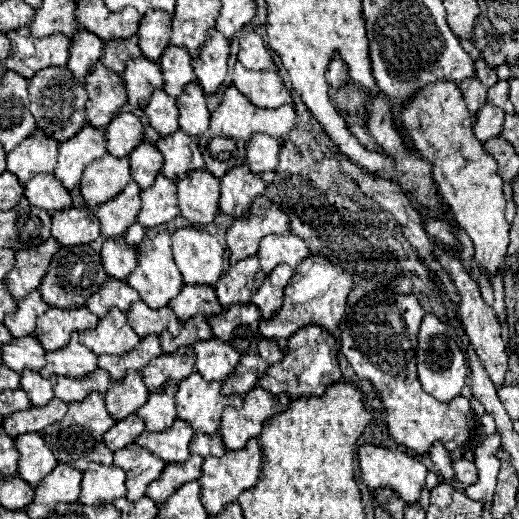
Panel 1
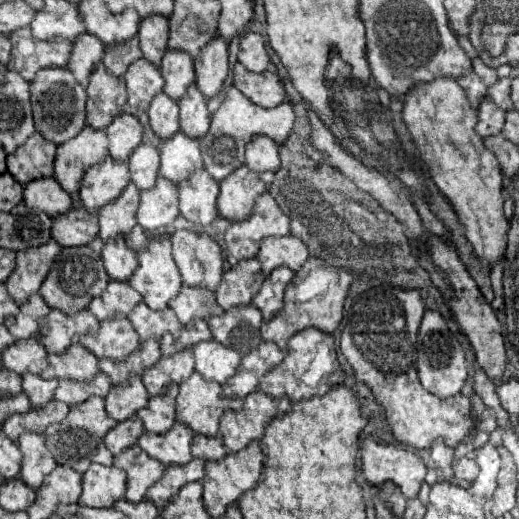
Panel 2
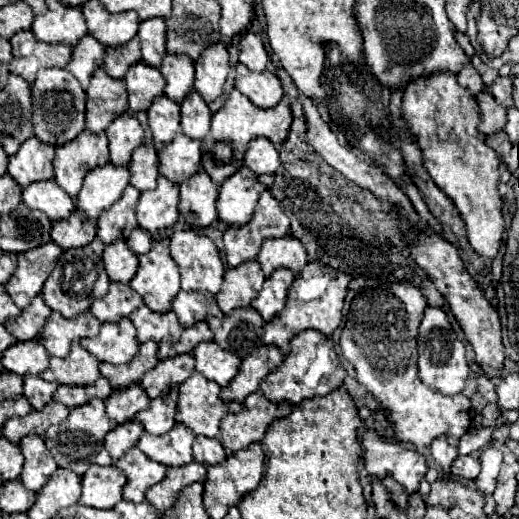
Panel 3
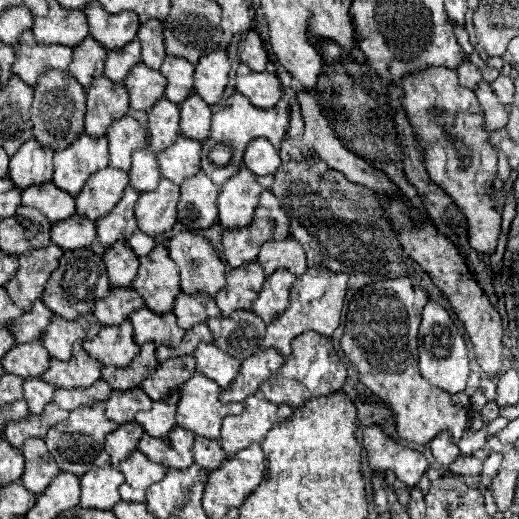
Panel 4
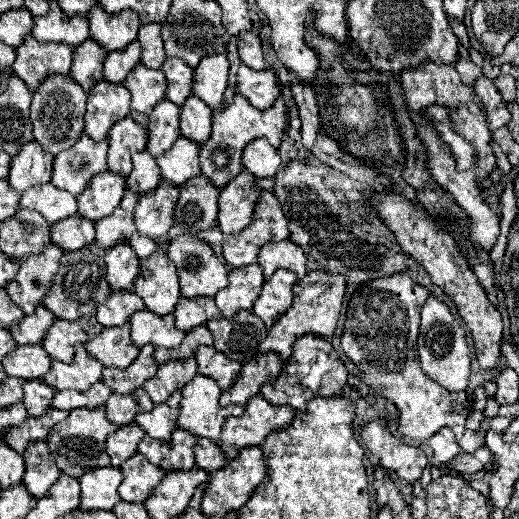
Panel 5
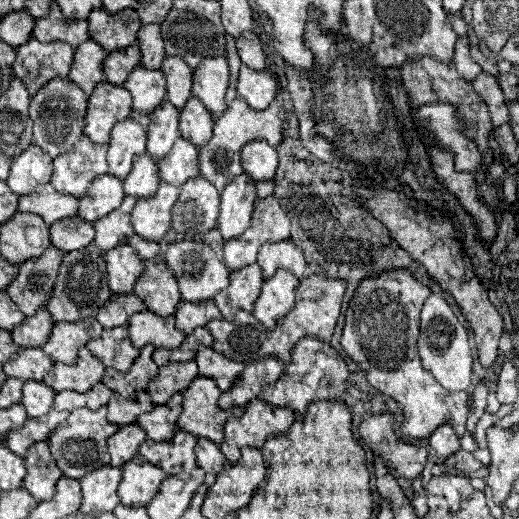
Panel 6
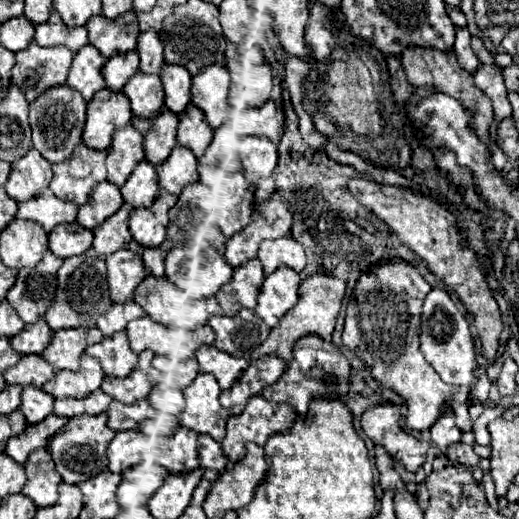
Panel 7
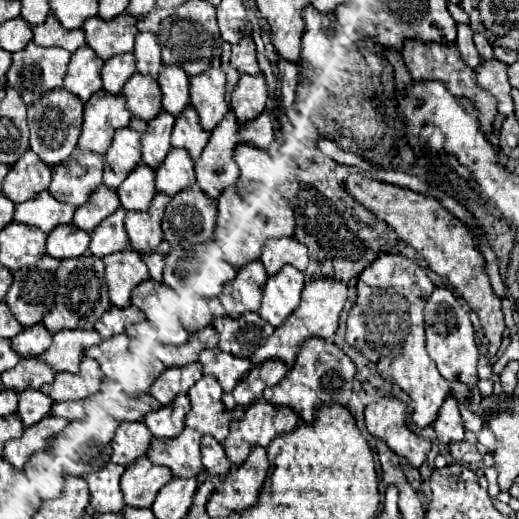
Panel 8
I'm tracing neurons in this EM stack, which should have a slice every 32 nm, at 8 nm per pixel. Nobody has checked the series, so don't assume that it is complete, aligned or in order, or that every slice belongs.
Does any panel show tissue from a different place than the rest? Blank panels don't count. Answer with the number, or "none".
none

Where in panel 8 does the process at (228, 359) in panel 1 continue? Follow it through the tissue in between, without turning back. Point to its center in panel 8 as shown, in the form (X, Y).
(216, 362)

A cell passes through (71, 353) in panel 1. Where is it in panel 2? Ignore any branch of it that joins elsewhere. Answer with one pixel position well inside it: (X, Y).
(77, 363)

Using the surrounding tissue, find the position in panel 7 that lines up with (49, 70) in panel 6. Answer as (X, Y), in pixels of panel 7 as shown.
(48, 75)

